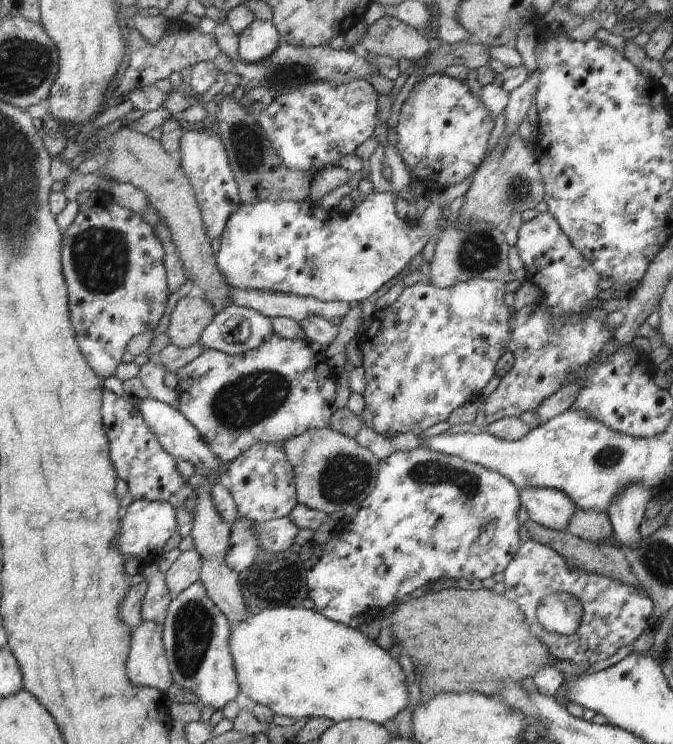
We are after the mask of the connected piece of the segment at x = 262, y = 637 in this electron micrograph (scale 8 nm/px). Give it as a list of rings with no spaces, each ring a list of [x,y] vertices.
[[[282,604],[260,610],[258,614],[250,613],[244,620],[230,624],[228,648],[242,695],[270,708],[276,715],[287,716],[294,721],[323,717],[334,723],[363,719],[384,725],[410,704],[405,673],[400,664],[394,662],[396,659],[390,652],[380,648],[359,630],[329,620],[314,609]]]

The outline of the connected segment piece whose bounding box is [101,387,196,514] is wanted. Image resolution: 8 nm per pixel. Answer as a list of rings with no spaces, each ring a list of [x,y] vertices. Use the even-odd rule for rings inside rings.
[[[106,387],[102,390],[102,410],[104,430],[109,443],[110,460],[114,464],[118,481],[129,484],[129,490],[135,500],[146,498],[150,501],[170,502],[174,509],[186,506],[194,514],[196,489],[186,485],[176,470],[176,458],[162,450],[158,438],[152,434],[150,426],[144,422],[142,414],[136,410],[136,403],[126,395],[117,396]]]

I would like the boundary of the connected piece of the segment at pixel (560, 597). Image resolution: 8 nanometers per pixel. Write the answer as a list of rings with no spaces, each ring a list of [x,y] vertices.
[[[554,592],[544,596],[536,608],[536,618],[544,630],[552,634],[572,636],[580,628],[584,610],[576,596]]]

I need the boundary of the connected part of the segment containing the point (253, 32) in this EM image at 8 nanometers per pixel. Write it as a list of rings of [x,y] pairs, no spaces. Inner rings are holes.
[[[254,20],[239,35],[239,58],[248,64],[266,62],[282,42],[282,36],[271,21]]]

